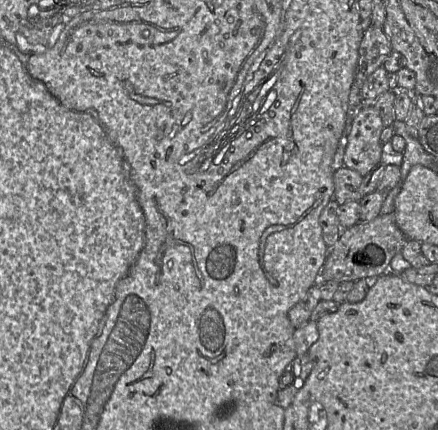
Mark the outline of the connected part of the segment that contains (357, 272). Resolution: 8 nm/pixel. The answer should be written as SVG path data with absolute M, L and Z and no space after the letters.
M394 213L380 214L374 220L358 222L342 229L336 244L330 248L321 269L319 281L357 281L361 278L377 278L389 271L393 257L401 252L408 238L396 224Z

